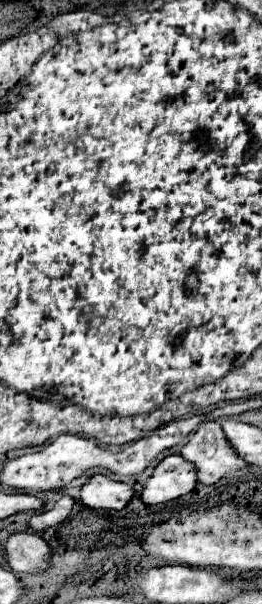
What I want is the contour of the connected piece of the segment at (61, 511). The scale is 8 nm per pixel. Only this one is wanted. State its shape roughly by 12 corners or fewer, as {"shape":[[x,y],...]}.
{"shape":[[63,495],[53,509],[35,513],[29,527],[35,531],[67,519],[75,499]]}

